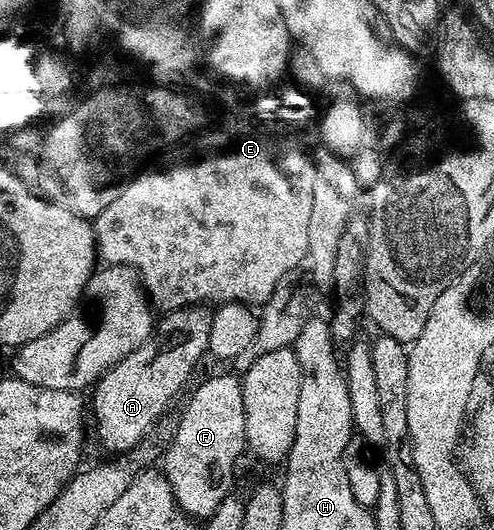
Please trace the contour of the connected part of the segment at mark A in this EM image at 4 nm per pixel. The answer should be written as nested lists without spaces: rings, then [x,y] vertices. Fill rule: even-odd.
[[[205,305],[171,310],[157,323],[150,339],[113,366],[92,387],[92,422],[98,425],[98,442],[107,455],[122,454],[140,444],[142,437],[161,417],[169,415],[170,405],[191,385],[190,373],[208,354],[211,311]]]

